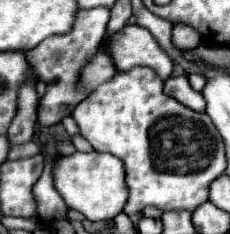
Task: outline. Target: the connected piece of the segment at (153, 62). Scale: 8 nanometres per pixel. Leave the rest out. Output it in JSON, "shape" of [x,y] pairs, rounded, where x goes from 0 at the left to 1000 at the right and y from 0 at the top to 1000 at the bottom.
{"shape":[[[543,111],[509,137],[474,179],[474,222],[526,308],[570,299],[578,282],[648,282],[709,342],[726,342],[752,308],[752,256],[683,188],[657,137],[613,111]]]}

